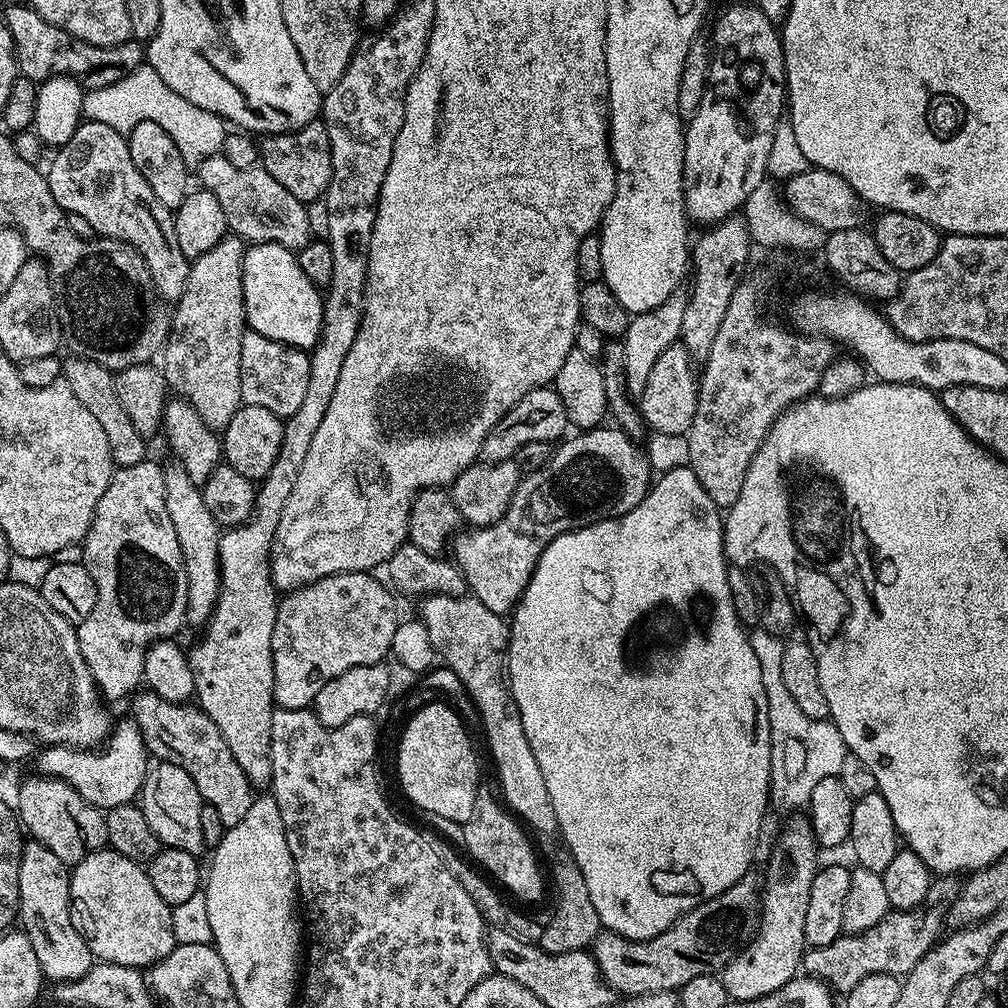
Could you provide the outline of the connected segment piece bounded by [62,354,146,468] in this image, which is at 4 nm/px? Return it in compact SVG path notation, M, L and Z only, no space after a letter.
M75 354L67 358L69 360L65 359L62 364L62 379L70 386L70 390L74 390L78 402L82 402L82 406L86 406L86 410L90 410L90 414L94 414L94 419L101 424L106 433L106 442L110 442L113 465L116 468L125 468L145 460L146 438L138 434L138 430L134 430L126 410L122 410L122 402L118 402L118 394L114 394L113 372L90 358L82 358Z

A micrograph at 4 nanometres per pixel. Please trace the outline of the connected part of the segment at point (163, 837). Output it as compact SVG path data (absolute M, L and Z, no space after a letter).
M163 762L149 767L148 776L144 780L144 789L138 797L138 806L146 814L150 830L158 834L161 845L165 848L186 850L194 857L199 857L205 851L201 821L204 804L204 799L198 794L198 786L194 786L194 778L190 778L190 774L182 770L182 766Z

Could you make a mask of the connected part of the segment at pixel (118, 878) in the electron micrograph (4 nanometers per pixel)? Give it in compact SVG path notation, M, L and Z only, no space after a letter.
M105 846L82 858L82 862L78 862L71 869L68 885L76 903L74 912L78 917L78 927L97 961L147 970L176 949L172 908L166 902L162 902L160 895L154 891L145 865L135 864L130 858Z

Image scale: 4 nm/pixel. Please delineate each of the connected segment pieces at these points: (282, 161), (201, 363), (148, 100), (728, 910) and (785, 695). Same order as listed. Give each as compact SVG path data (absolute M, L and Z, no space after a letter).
M323 119L311 120L297 132L283 132L273 136L264 136L258 144L259 163L277 182L282 182L294 198L309 205L313 200L321 199L330 186L332 177L332 159L330 158L330 134L326 134Z
M235 234L225 235L218 246L210 246L206 254L191 261L186 290L182 290L179 300L175 301L172 312L172 333L162 353L162 371L169 389L179 399L192 404L194 410L213 430L222 430L234 418L242 406L240 399L240 363L242 362L242 338L246 331L244 319L244 291L242 290L242 262L246 244Z
M147 66L122 78L122 82L87 89L82 116L84 120L102 122L125 134L134 130L138 122L158 122L158 126L162 126L162 130L166 130L166 134L174 138L178 154L182 154L182 158L190 166L198 166L206 158L217 155L224 147L225 121L210 114L210 110L202 110L202 106L194 106L194 102L186 102L182 94L174 94L174 90L170 90L170 86L166 86L166 82L158 78L155 70Z
M750 870L734 886L730 886L722 894L702 902L694 910L682 914L662 934L658 934L649 940L631 940L625 936L619 936L616 932L607 930L601 931L594 941L594 957L596 965L600 967L600 975L612 989L613 993L623 994L625 997L648 996L651 992L671 992L675 993L690 978L698 978L702 974L719 974L728 965L733 956L741 947L740 931L744 924L753 923L758 912L758 897L762 892L762 880L755 871Z
M762 627L748 632L750 646L754 646L754 655L758 657L758 666L762 666L762 690L766 690L768 717L770 718L770 738L772 739L772 787L770 789L770 804L780 812L792 812L795 808L803 809L808 803L810 794L822 778L839 776L842 770L842 758L849 752L844 745L842 734L832 724L831 719L815 720L806 714L794 702L794 698L784 685L782 679L782 650L785 641L779 636L770 634Z

